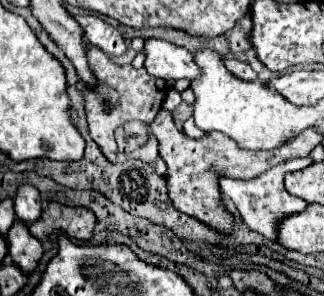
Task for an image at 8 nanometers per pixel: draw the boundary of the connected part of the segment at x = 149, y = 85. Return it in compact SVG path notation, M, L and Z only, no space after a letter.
M88 46L86 48L86 58L88 58L88 66L92 70L92 74L96 76L94 86L88 86L84 82L78 82L78 92L82 94L84 100L84 108L86 108L86 116L88 116L88 126L90 126L90 136L92 140L100 146L100 150L104 152L104 156L118 164L124 162L128 158L140 158L148 164L154 164L156 156L158 156L158 142L156 138L148 138L148 142L144 146L140 146L136 152L132 154L122 154L116 146L114 140L114 130L118 126L122 126L128 120L140 120L140 122L152 122L158 114L158 110L162 108L162 102L166 98L168 86L164 80L156 80L156 76L148 76L146 68L134 68L134 66L116 66L110 62L110 58L100 52L100 48L96 46Z

